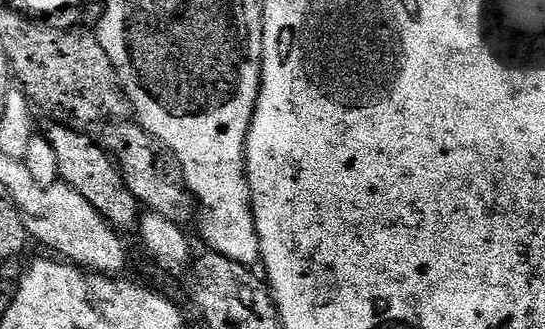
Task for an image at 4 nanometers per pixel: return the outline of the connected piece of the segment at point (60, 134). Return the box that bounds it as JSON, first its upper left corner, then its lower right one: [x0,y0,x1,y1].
[45,124,141,231]

